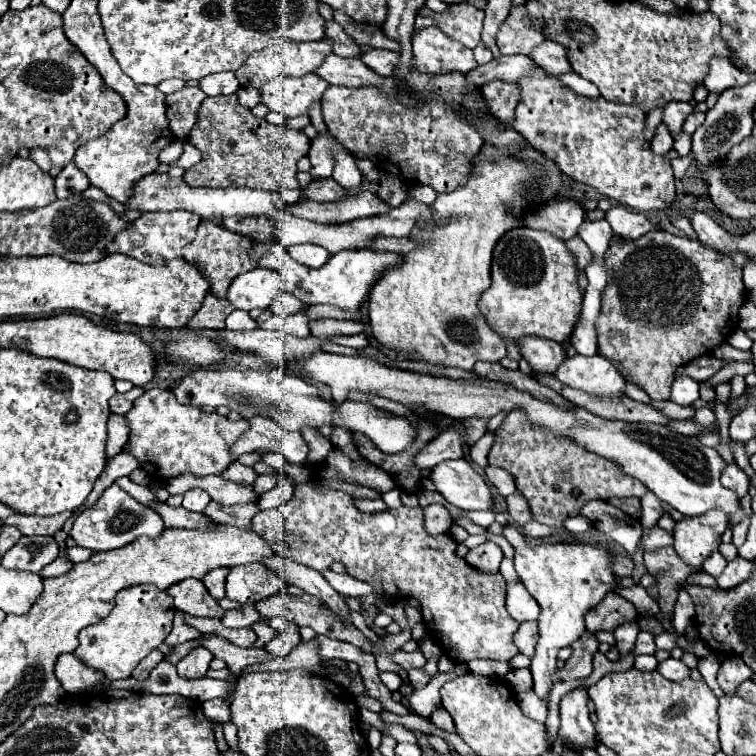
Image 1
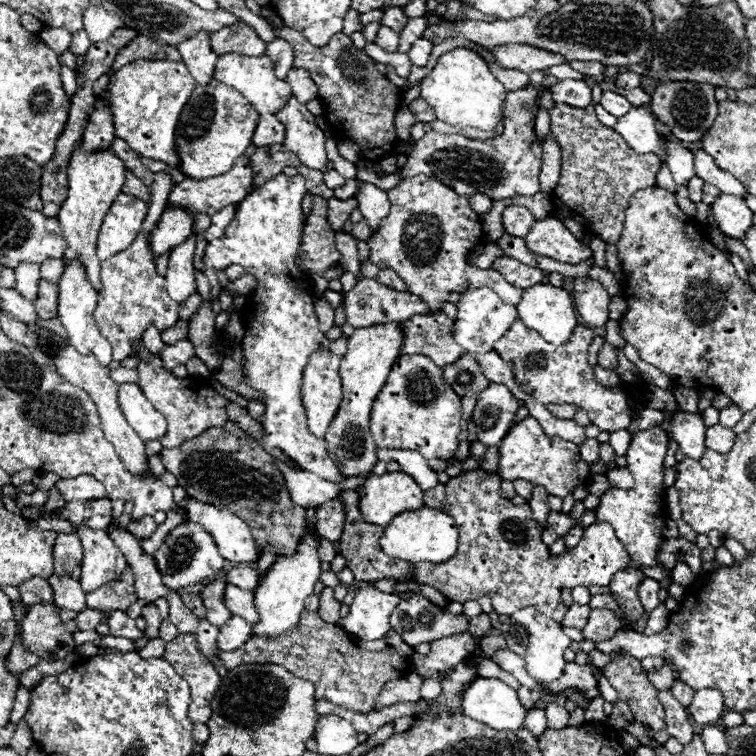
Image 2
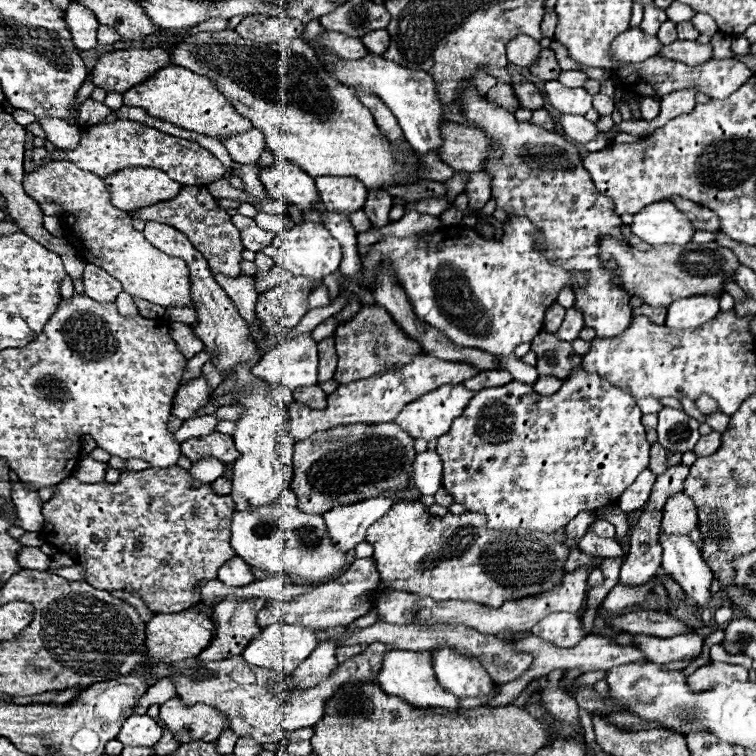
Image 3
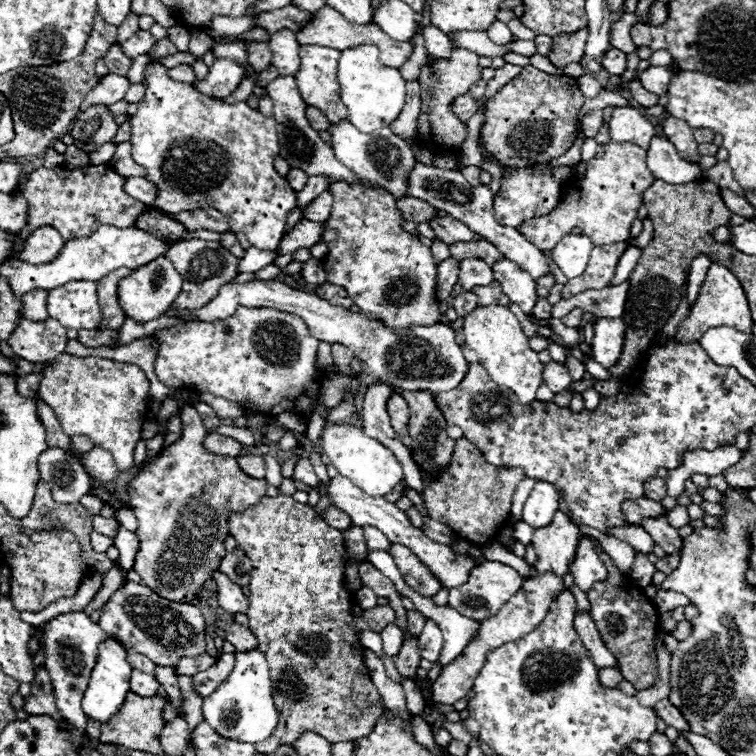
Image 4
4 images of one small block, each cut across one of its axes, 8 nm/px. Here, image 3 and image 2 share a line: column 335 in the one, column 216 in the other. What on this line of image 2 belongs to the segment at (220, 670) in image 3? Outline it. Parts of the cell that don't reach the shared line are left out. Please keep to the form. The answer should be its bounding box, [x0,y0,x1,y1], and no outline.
[162,634,220,724]

